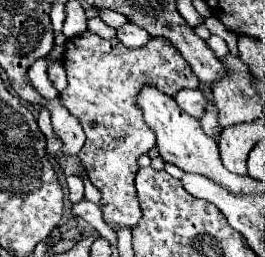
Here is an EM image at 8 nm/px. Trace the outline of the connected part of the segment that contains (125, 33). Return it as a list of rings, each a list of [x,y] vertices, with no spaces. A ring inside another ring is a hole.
[[[126,23],[126,25],[118,27],[116,37],[118,37],[126,47],[130,47],[130,49],[144,47],[144,45],[152,39],[152,37],[148,35],[148,31],[140,29],[140,27],[138,27],[138,25],[134,25],[134,23]]]

